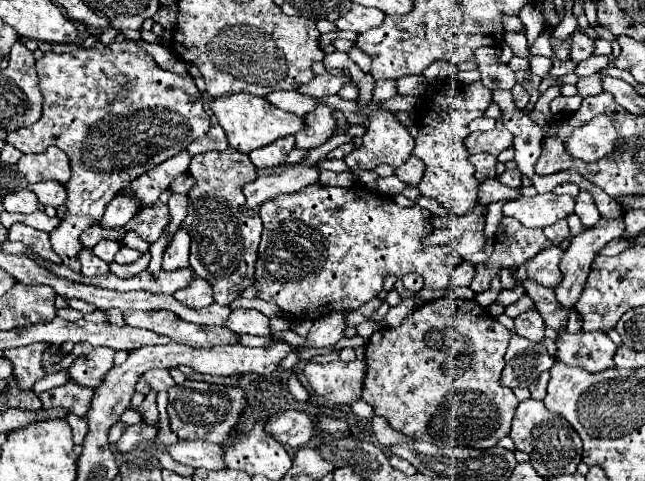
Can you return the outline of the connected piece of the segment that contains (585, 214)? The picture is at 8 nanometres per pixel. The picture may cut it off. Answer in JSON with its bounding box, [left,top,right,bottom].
[575,194,601,226]

